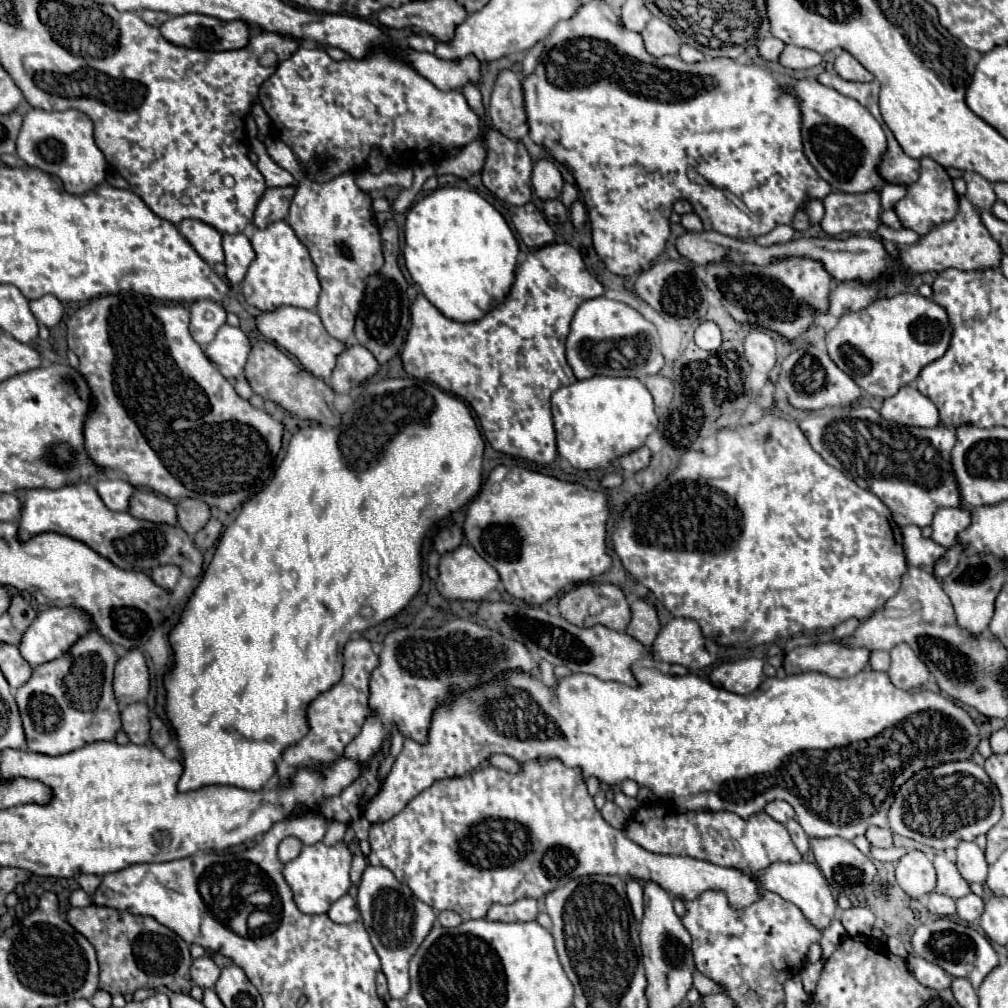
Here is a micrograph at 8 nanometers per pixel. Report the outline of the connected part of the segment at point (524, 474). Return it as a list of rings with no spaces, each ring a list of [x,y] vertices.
[[[497,466],[491,470],[481,492],[467,508],[463,522],[463,536],[469,546],[479,550],[491,566],[499,572],[505,590],[527,604],[539,606],[555,596],[559,590],[573,586],[575,582],[587,582],[611,568],[611,556],[607,556],[605,522],[609,516],[607,496],[601,490],[587,490],[581,484],[561,482],[539,472],[525,468]]]

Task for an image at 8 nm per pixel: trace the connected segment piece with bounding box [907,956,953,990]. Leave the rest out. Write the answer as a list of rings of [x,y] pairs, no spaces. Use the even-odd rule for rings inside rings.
[[[907,956],[907,966],[913,972],[913,976],[919,980],[919,984],[927,986],[927,988],[935,988],[935,990],[943,990],[949,988],[953,976],[949,976],[943,968],[923,960],[923,958],[915,958],[915,956]]]

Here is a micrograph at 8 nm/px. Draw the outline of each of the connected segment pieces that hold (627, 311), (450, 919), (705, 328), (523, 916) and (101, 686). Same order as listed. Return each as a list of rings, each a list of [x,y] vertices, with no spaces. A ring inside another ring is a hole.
[[[605,296],[583,302],[571,322],[567,336],[567,360],[579,380],[591,376],[651,376],[661,372],[663,354],[655,326],[635,308]]]
[[[443,910],[443,912],[439,912],[437,914],[437,920],[443,924],[443,926],[447,926],[447,928],[451,928],[451,926],[459,926],[463,920],[461,920],[461,916],[457,914],[457,912],[451,912],[451,910]]]
[[[701,322],[695,330],[695,344],[703,350],[715,352],[721,344],[721,330],[715,322]]]
[[[521,898],[513,904],[493,904],[487,912],[489,920],[499,920],[499,922],[529,922],[537,920],[539,914],[539,904],[535,898]]]
[[[89,632],[83,638],[83,644],[83,660],[65,654],[57,660],[45,662],[33,670],[29,682],[17,688],[15,700],[25,728],[27,750],[47,756],[61,756],[83,748],[85,744],[113,740],[121,728],[119,708],[111,688],[117,654],[99,632]],[[89,642],[93,642],[93,650],[87,650]]]

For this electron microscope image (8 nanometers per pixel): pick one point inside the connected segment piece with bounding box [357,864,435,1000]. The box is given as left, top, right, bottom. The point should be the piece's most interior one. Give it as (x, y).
(397, 921)

